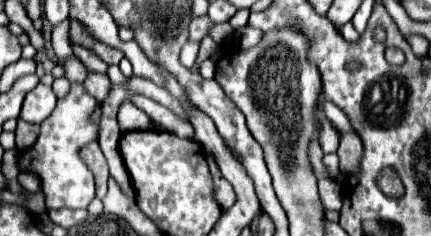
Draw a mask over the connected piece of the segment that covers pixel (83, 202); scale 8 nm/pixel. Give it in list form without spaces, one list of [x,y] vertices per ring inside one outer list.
[[[71,82],[67,96],[61,98],[55,112],[41,122],[41,132],[35,144],[27,150],[19,150],[19,172],[31,172],[41,180],[47,210],[87,208],[95,198],[95,178],[79,154],[81,148],[97,140],[101,132],[99,122],[93,120],[95,108],[99,108],[99,102],[85,90],[85,86]]]

